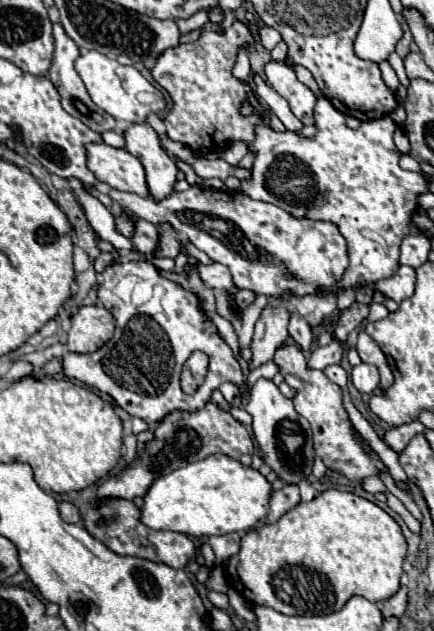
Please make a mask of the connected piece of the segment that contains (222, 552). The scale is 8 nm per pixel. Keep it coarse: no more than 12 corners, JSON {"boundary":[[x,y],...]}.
{"boundary":[[239,534],[211,536],[211,544],[219,564],[239,552]]}

